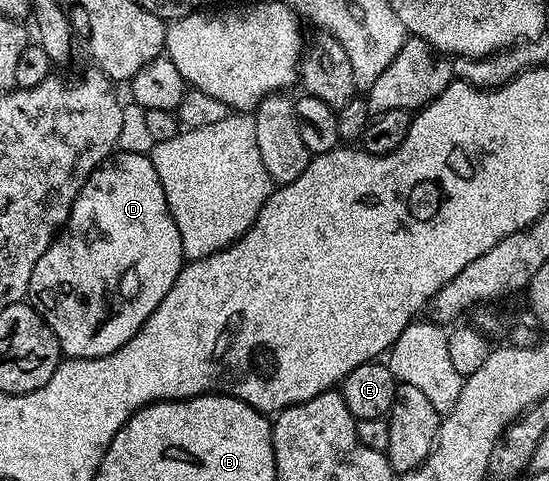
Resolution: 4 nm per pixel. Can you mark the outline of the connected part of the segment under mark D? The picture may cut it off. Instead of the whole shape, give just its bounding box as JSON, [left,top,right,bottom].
[27,152,185,358]

